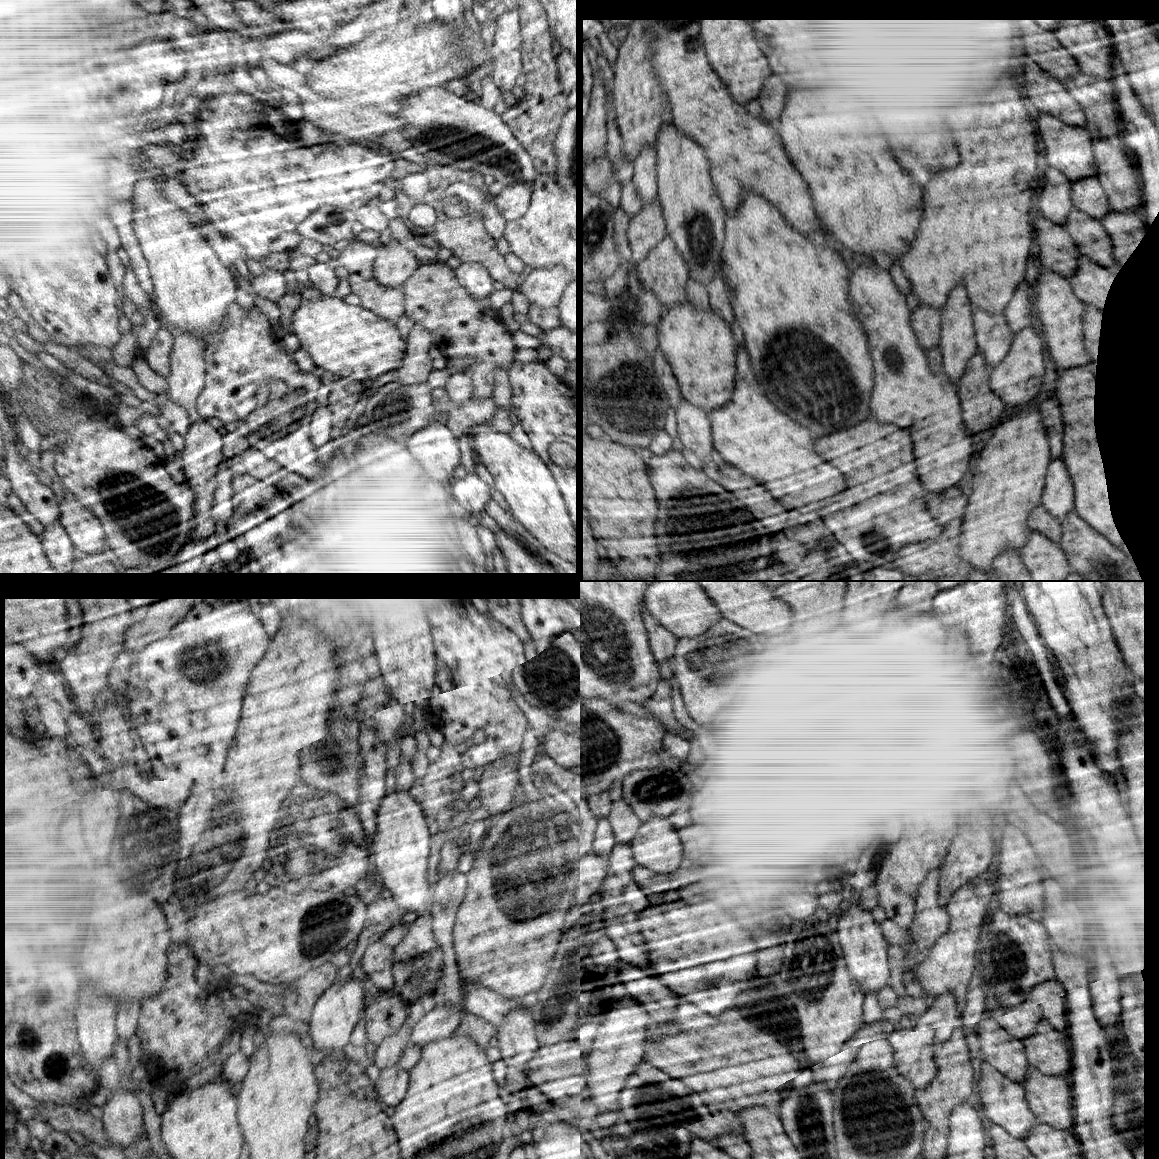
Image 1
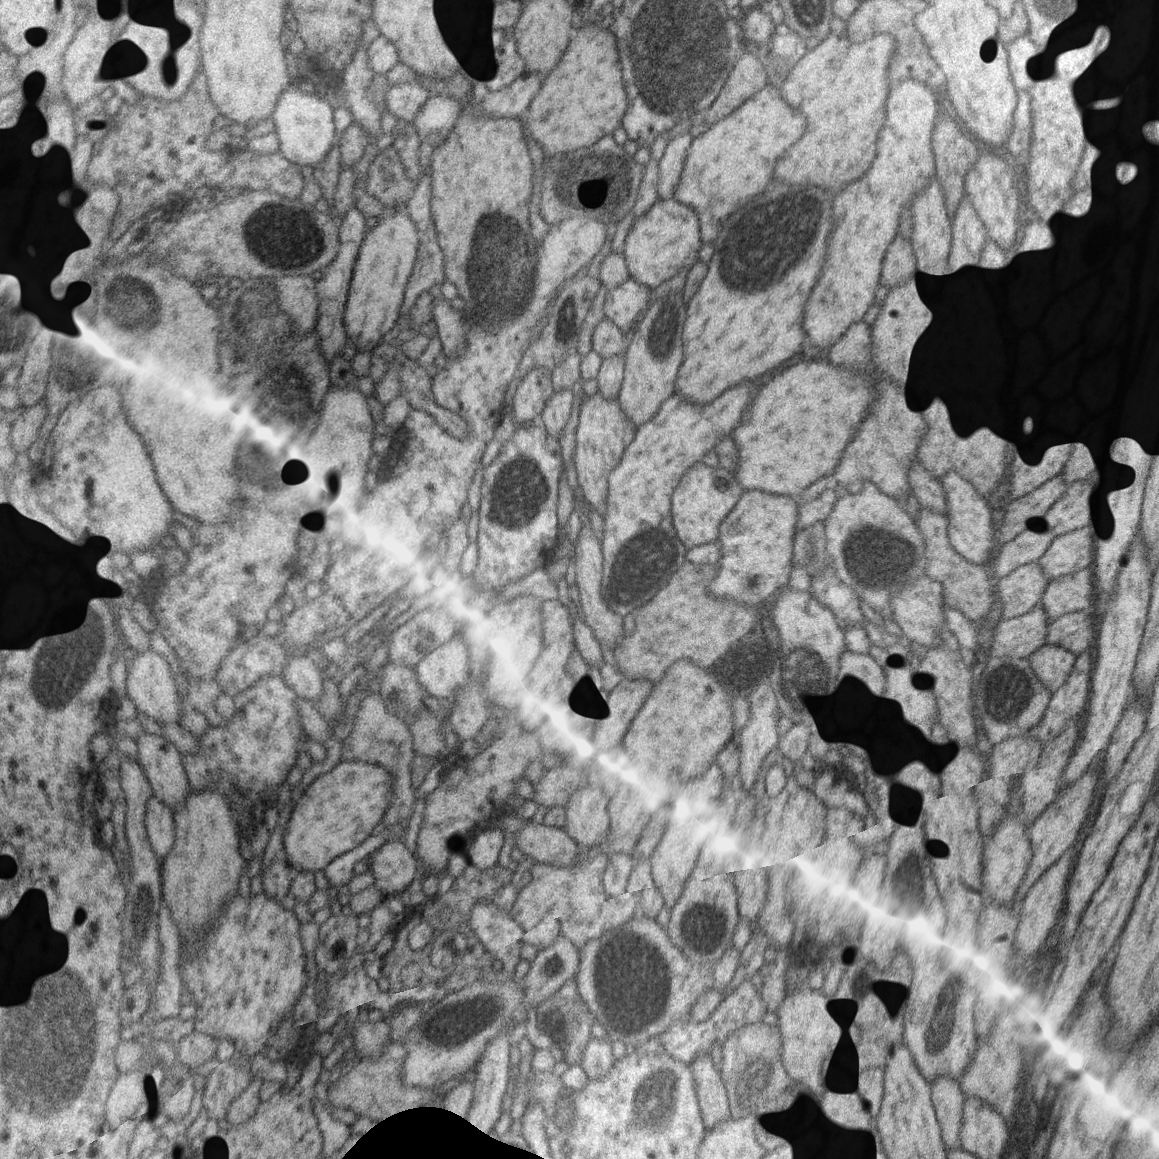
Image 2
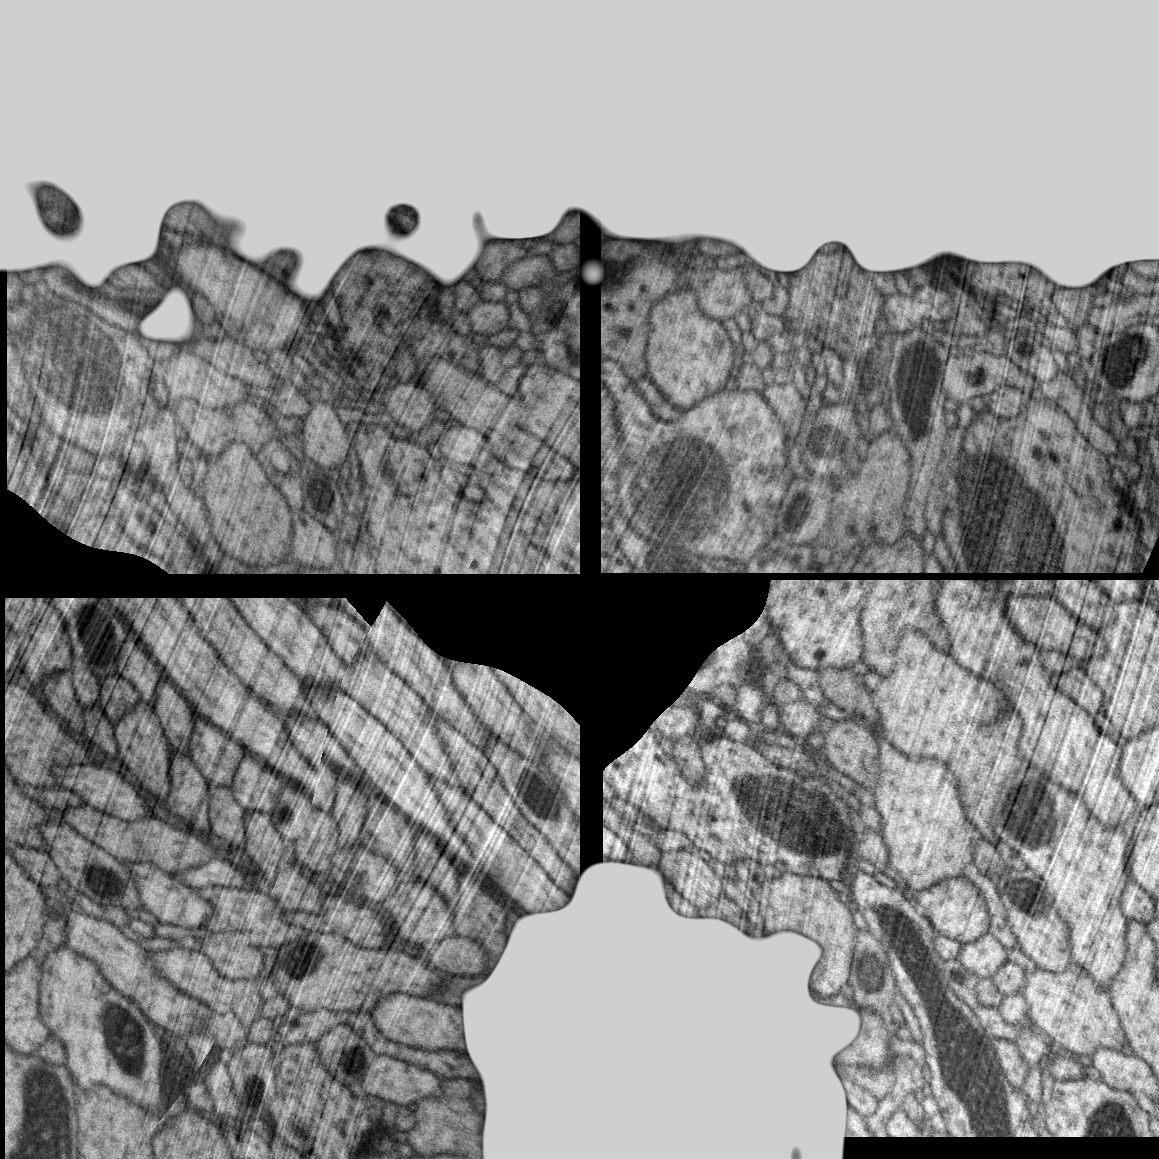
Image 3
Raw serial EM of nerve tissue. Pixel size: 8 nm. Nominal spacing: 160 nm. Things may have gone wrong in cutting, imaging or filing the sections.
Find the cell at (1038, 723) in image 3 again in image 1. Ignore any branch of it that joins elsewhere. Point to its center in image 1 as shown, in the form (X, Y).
(902, 391)

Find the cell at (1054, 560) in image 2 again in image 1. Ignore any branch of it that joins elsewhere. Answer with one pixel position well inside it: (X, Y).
(1089, 43)

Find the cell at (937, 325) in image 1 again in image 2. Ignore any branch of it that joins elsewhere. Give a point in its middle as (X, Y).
(898, 265)

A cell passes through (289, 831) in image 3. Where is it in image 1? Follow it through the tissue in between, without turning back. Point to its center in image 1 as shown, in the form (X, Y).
(1049, 1099)

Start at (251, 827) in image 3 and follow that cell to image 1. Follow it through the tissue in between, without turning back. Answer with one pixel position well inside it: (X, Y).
(1004, 1103)

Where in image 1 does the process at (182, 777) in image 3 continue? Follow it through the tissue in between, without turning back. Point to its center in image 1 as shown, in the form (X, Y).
(1048, 96)

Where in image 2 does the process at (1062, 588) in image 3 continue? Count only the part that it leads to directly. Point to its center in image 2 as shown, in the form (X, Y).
(969, 235)

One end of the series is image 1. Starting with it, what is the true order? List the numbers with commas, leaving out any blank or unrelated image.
1, 2, 3

